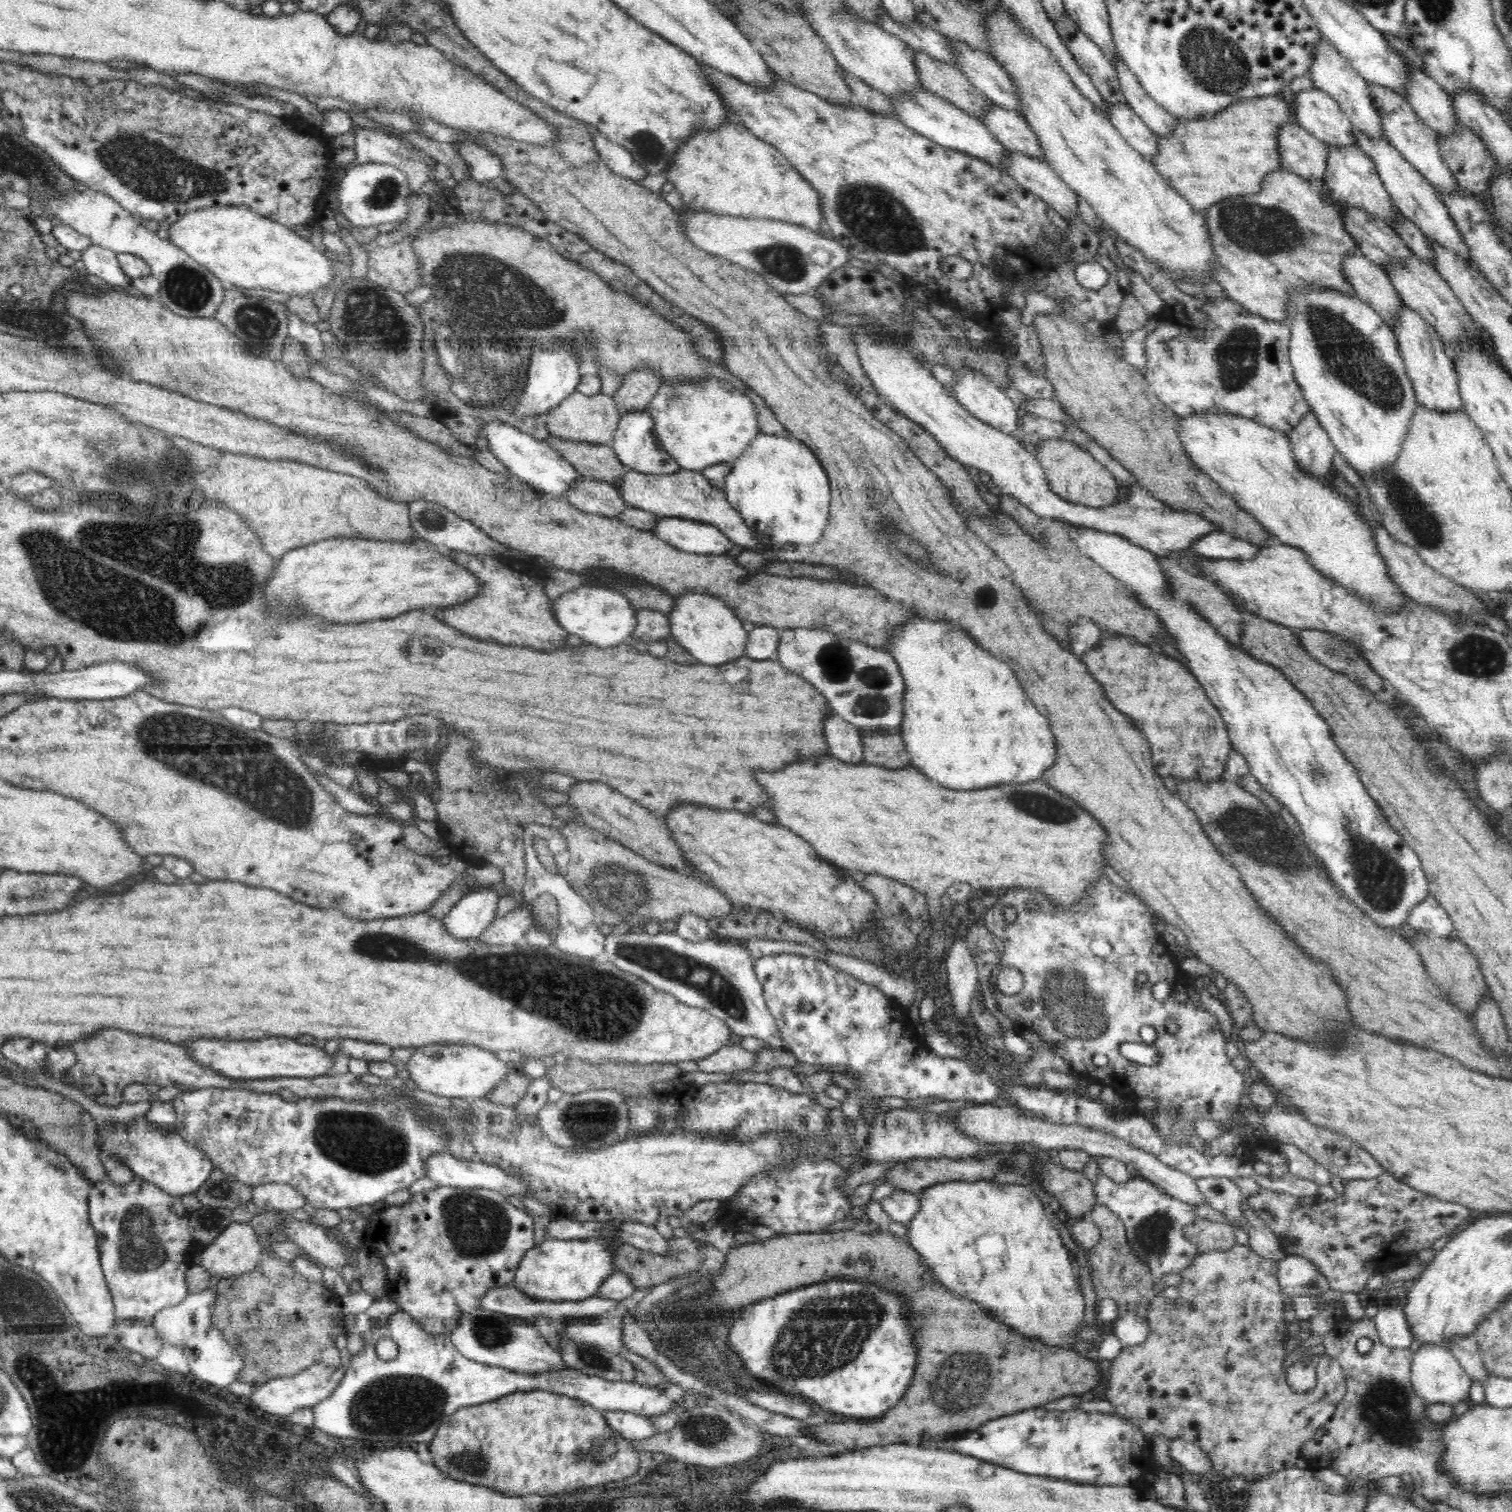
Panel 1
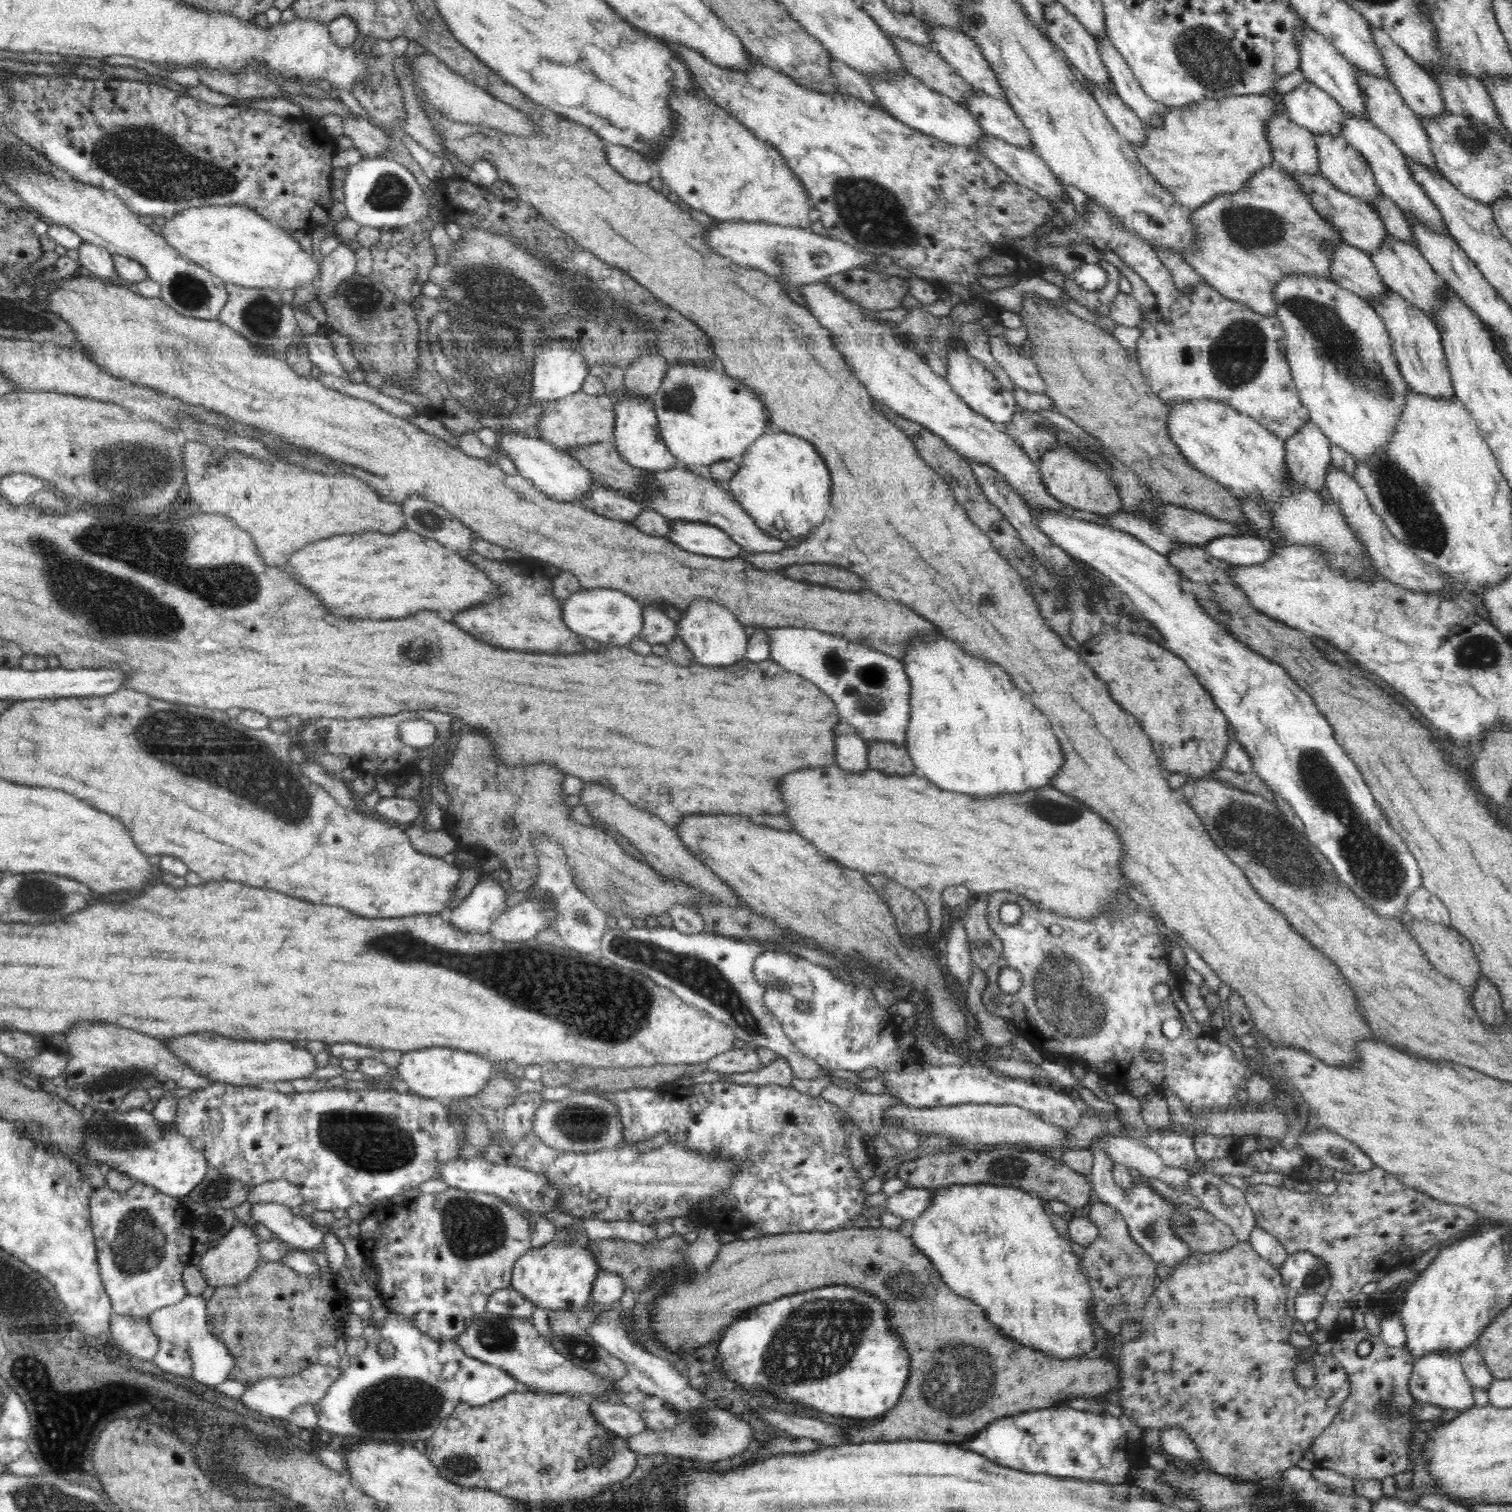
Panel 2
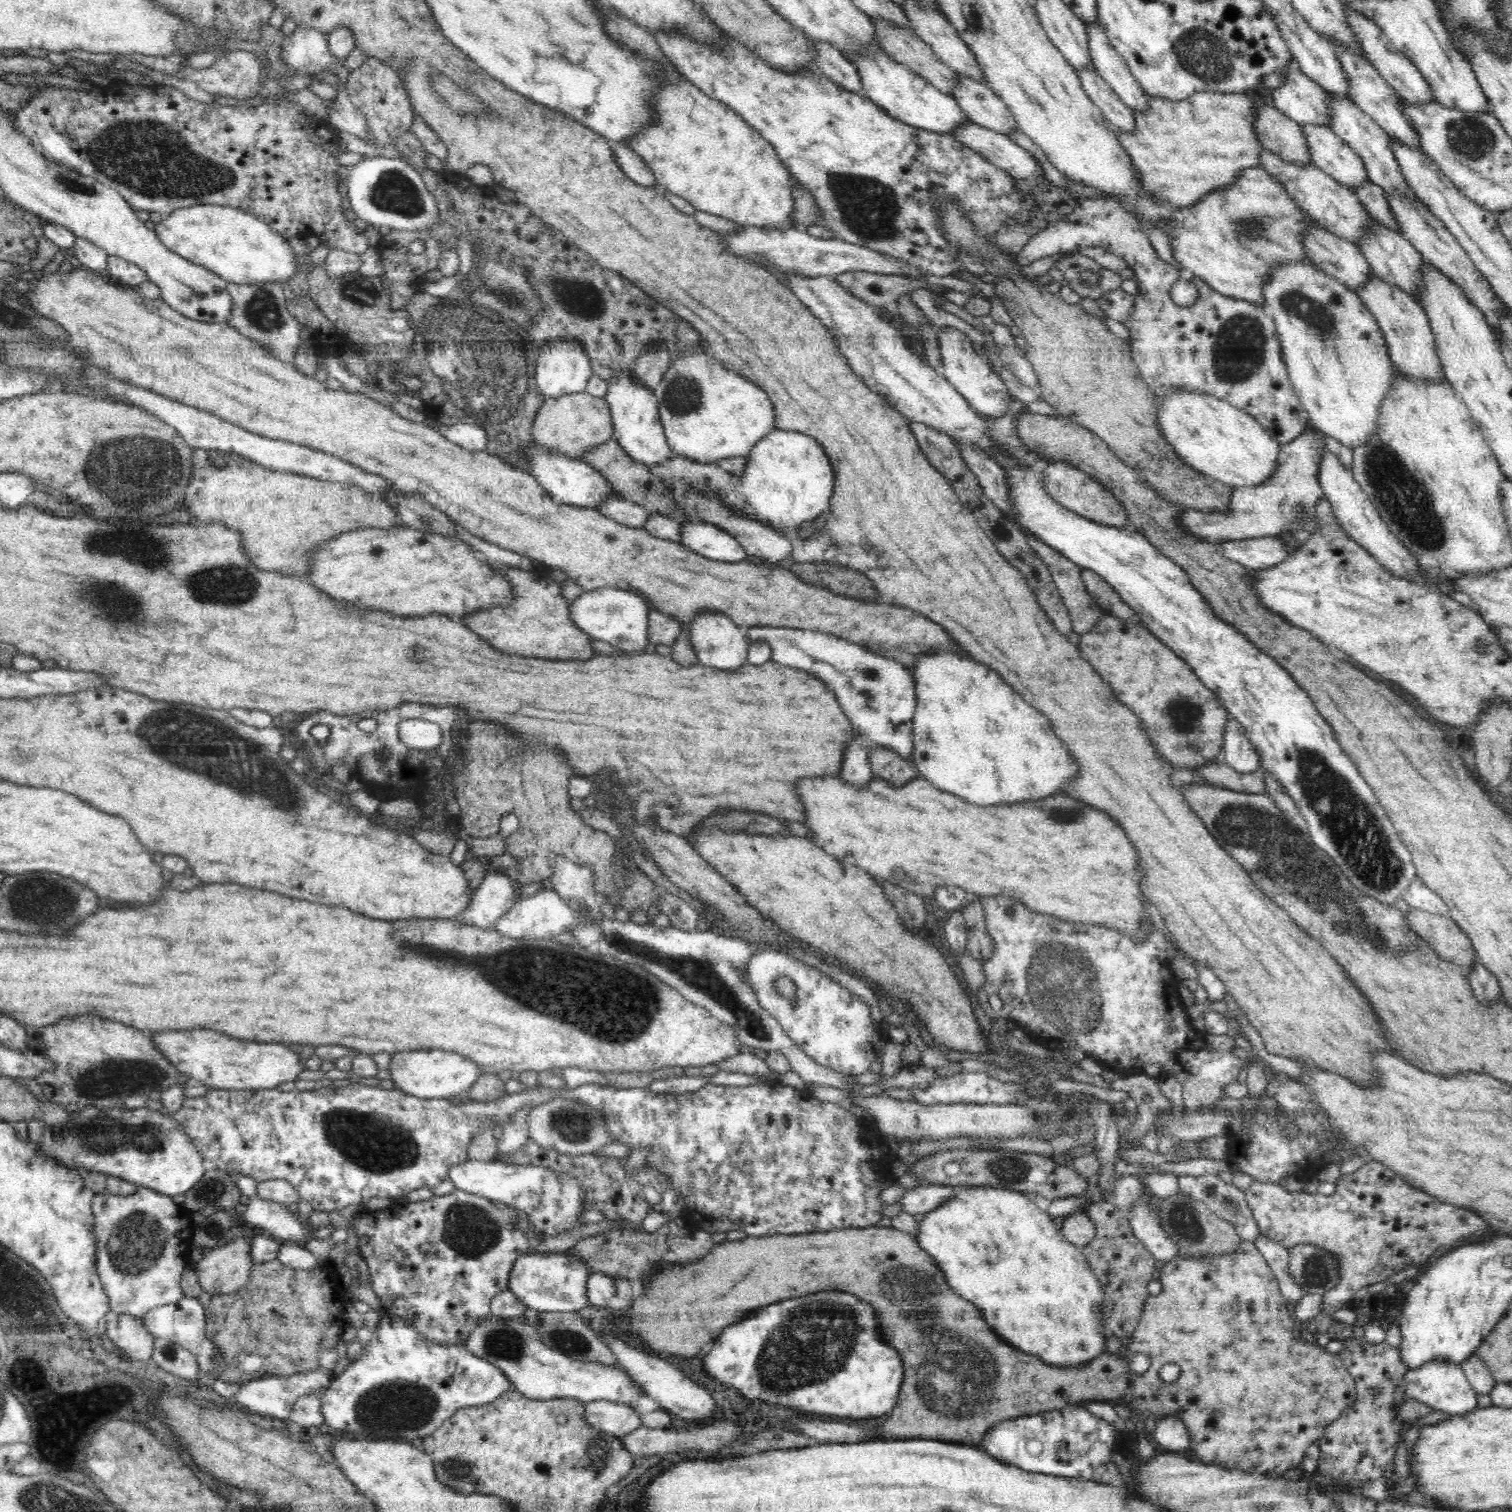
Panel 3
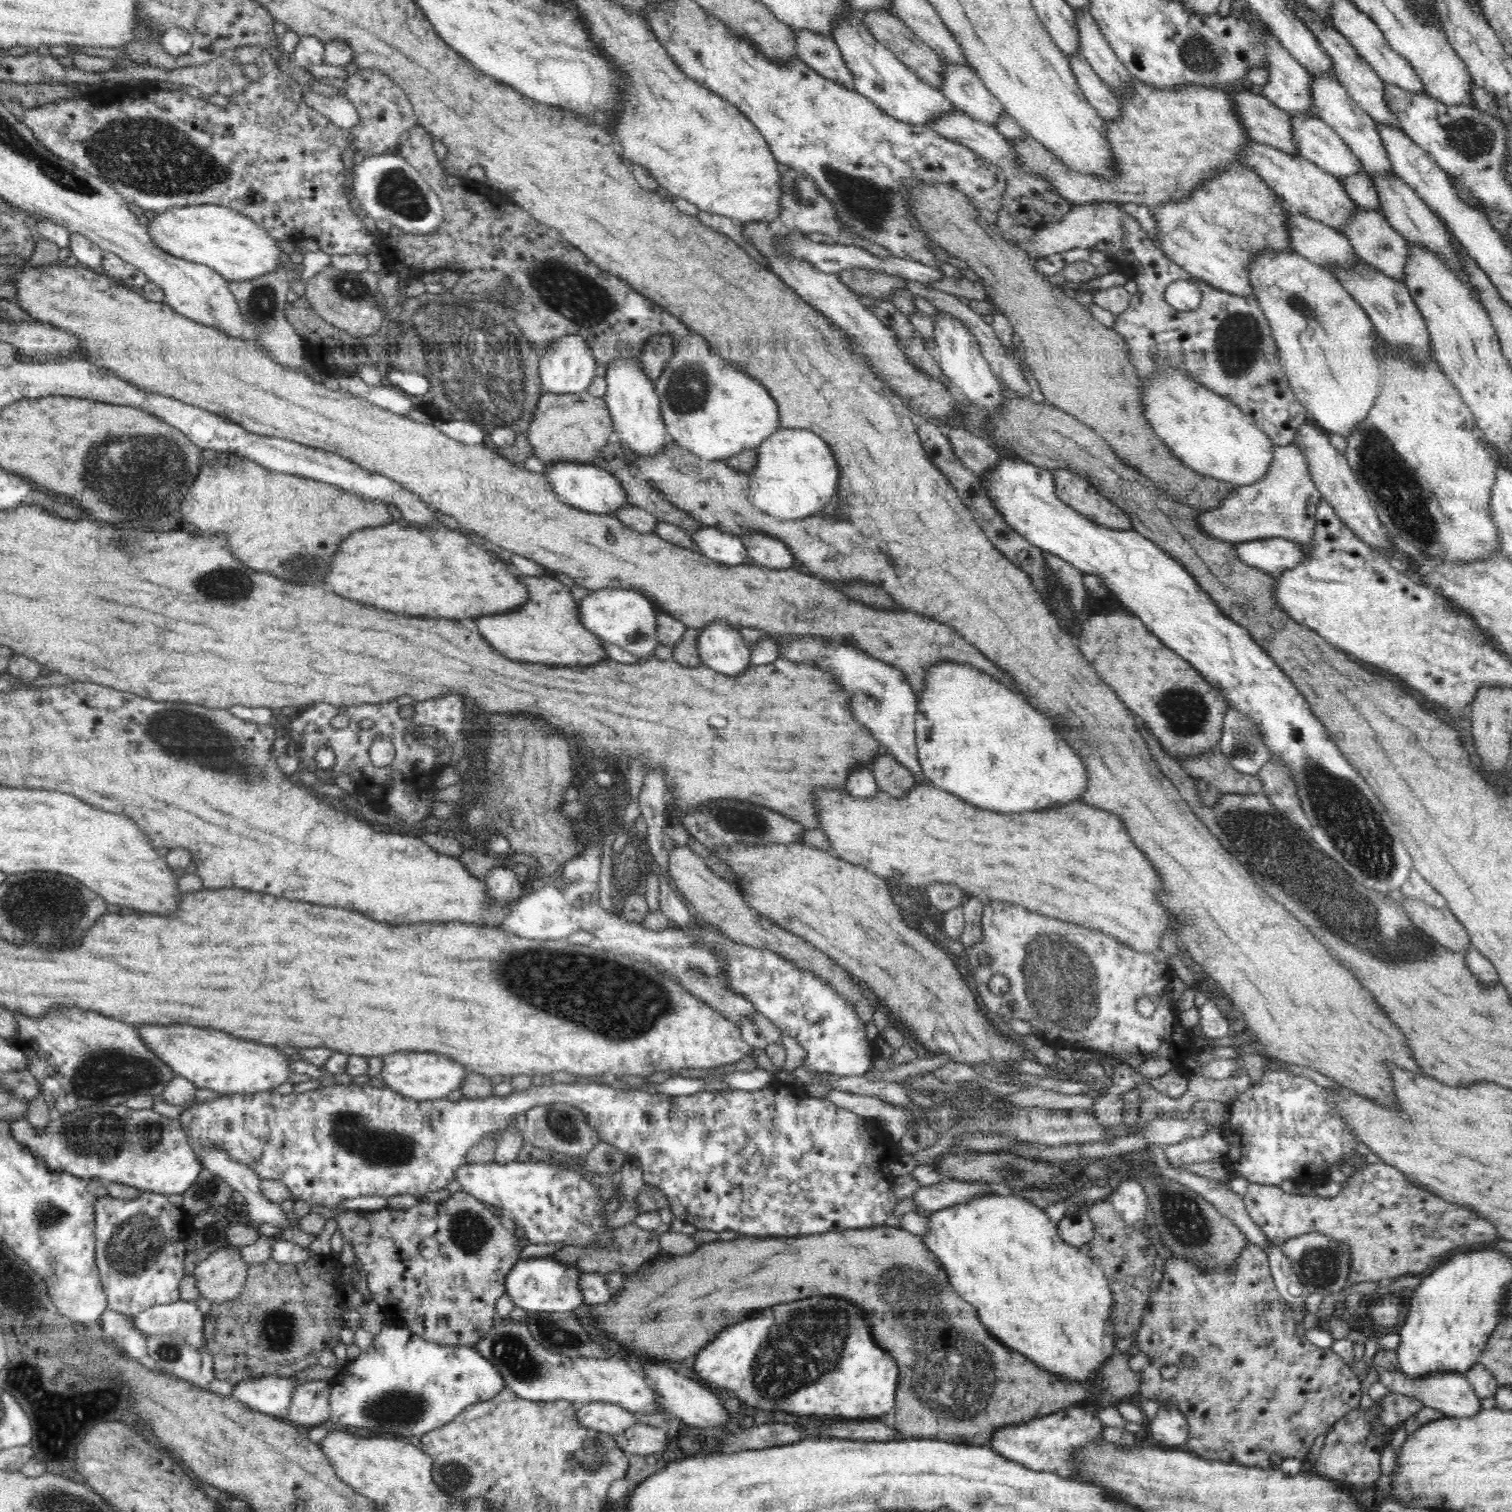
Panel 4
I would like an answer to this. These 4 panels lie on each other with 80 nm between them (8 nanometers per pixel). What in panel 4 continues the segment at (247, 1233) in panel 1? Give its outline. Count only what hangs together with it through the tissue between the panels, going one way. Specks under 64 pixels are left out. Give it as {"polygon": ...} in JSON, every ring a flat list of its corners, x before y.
{"polygon":[[238,1247,216,1249,196,1265,193,1274,201,1297,212,1304,238,1298,248,1276,248,1266]]}

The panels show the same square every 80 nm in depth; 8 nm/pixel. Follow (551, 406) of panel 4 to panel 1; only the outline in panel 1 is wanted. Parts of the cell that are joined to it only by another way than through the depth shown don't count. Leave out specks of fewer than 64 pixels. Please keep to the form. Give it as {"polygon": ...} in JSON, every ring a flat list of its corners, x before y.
{"polygon":[[573,392,558,406,550,409,546,414,546,427,549,435,567,441,585,443,611,444,619,424,621,412,614,399,602,393,586,396,581,392]]}

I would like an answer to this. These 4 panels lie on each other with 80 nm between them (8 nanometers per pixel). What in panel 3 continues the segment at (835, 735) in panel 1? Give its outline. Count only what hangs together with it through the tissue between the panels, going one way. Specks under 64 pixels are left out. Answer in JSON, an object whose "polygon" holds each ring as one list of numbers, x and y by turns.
{"polygon":[[862,739,852,740,846,748,846,758,842,762,842,778,858,788,864,788,873,774,868,756,869,746]]}

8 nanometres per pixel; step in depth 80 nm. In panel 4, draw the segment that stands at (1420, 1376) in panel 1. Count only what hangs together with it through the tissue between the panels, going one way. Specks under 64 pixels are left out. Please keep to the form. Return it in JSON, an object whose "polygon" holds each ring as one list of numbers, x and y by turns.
{"polygon":[[1387,1370,1379,1371,1380,1382,1390,1390,1390,1392,1400,1393,1404,1396,1410,1396,1418,1399,1425,1407,1436,1408,1448,1417,1471,1417,1478,1414,1482,1408,1480,1407,1480,1397,1476,1395,1476,1391,1471,1387,1470,1382,1464,1376,1448,1372,1433,1372,1425,1374,1425,1377,1410,1377,1402,1371,1387,1372]]}

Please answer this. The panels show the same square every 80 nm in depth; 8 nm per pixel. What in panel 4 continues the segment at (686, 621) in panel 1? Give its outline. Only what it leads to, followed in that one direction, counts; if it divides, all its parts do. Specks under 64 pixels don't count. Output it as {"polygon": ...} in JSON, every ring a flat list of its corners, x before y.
{"polygon":[[712,621,699,629,697,649,702,664,731,678,751,665,751,645,726,621]]}

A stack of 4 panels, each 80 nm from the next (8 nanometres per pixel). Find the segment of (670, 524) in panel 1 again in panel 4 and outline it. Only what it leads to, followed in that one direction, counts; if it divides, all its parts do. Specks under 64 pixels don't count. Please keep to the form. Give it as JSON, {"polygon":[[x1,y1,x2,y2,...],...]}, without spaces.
{"polygon":[[701,526,690,535,695,550,713,561,736,566,746,560,746,547,736,534,723,533,714,527]]}

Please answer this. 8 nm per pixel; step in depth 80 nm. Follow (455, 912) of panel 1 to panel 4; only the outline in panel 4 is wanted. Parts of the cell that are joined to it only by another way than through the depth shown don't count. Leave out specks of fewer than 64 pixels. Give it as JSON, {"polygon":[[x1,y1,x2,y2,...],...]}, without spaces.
{"polygon":[[496,866,484,878,487,886,487,896,497,906,510,904,526,895,518,881,518,876,509,867]]}

